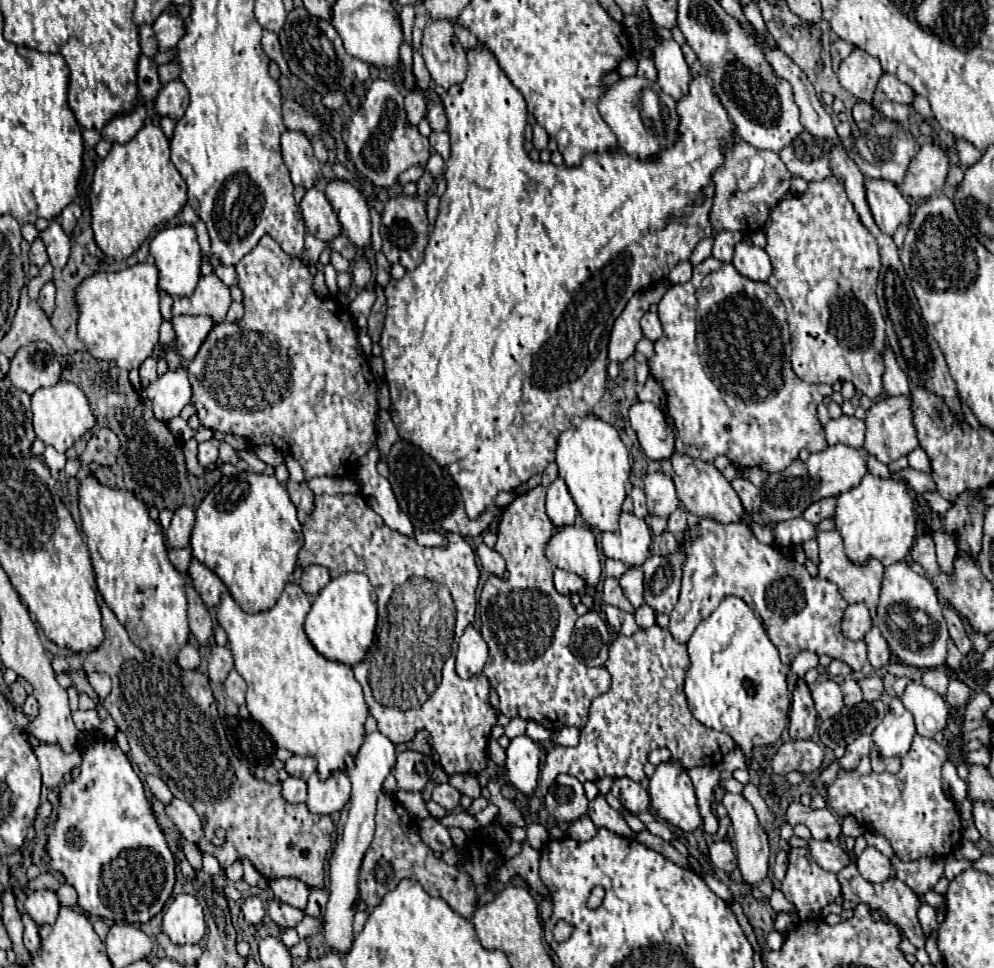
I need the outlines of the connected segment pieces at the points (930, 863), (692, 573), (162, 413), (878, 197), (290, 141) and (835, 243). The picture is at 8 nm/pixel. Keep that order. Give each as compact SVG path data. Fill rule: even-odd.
M897 856L891 858L895 876L903 880L917 896L933 890L935 882L943 876L943 858L919 858L913 862L903 862Z
M689 516L689 528L683 532L681 546L685 554L681 594L669 614L669 632L679 644L687 644L695 626L707 618L723 598L737 596L763 620L783 664L789 666L803 650L839 658L853 670L861 670L867 662L865 642L853 642L841 634L841 618L847 602L841 598L837 586L829 580L821 582L821 578L811 578L805 566L793 556L785 556L775 546L761 544L747 524L735 522L725 526L715 520Z
M177 368L175 372L165 372L159 380L145 386L141 394L145 406L149 406L155 418L169 422L179 416L179 412L191 402L191 382L187 378L185 368Z
M867 180L867 202L871 214L881 232L893 236L897 226L907 224L911 218L911 206L893 182L887 180Z
M285 130L281 134L281 152L293 184L303 186L305 190L315 186L315 180L321 172L321 164L313 154L311 140L303 132Z
M829 176L823 182L811 182L809 188L791 198L783 198L771 212L771 224L765 228L767 246L765 252L771 258L773 274L767 280L769 286L779 294L787 308L789 332L791 332L791 362L795 374L811 384L835 384L837 380L851 380L857 390L867 394L871 400L881 394L883 378L882 352L887 346L885 322L875 298L877 274L881 268L881 256L875 238L859 222L853 204L847 200L843 184ZM863 306L867 314L875 316L873 332L861 332L861 328L851 326L853 308Z

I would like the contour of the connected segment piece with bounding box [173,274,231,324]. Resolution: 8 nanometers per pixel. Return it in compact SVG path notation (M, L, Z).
M201 276L197 290L191 296L175 298L173 302L173 316L189 314L189 316L209 316L215 324L225 320L229 310L231 296L229 288L215 276Z

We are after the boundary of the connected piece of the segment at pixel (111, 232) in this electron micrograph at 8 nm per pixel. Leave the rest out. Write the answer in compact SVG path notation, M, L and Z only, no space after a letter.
M145 124L131 142L113 144L109 154L97 164L95 174L93 174L91 196L89 196L91 214L93 214L91 226L95 232L97 246L107 256L113 256L115 260L123 260L131 256L145 242L151 230L155 230L159 224L179 214L183 206L187 204L187 184L183 182L179 170L175 170L175 166L171 164L169 154L171 154L171 148L169 148L169 140L163 134L163 130L155 124Z

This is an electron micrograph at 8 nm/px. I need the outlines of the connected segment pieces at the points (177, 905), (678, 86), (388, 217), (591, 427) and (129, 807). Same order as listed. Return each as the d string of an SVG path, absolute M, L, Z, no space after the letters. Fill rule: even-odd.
M179 894L165 908L163 932L173 944L197 944L206 935L206 922L203 908L191 894Z
M661 40L661 44L653 50L653 62L659 72L657 84L665 94L679 102L689 90L691 74L689 66L683 58L681 46L675 40Z
M395 196L391 198L381 214L381 238L383 238L383 252L391 264L399 262L407 270L413 270L421 258L423 250L427 246L429 230L427 230L427 214L425 214L425 204L417 196Z
M573 418L573 426L559 436L557 446L559 476L565 480L569 494L591 530L615 532L619 530L619 514L627 498L629 484L629 452L621 442L617 430L601 418Z
M99 738L85 746L79 776L61 790L59 818L49 836L47 850L51 856L51 868L59 870L67 884L77 890L79 908L91 916L123 918L129 924L149 922L165 906L175 884L175 856L157 826L141 778L113 742L101 742Z

